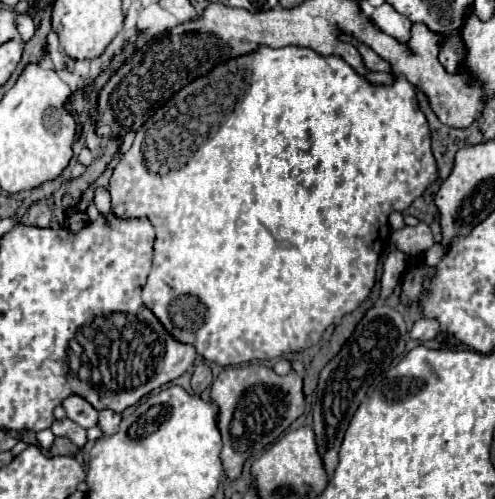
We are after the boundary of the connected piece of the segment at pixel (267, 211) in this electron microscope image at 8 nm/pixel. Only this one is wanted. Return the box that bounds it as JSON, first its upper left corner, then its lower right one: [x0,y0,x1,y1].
[110,46,438,366]

